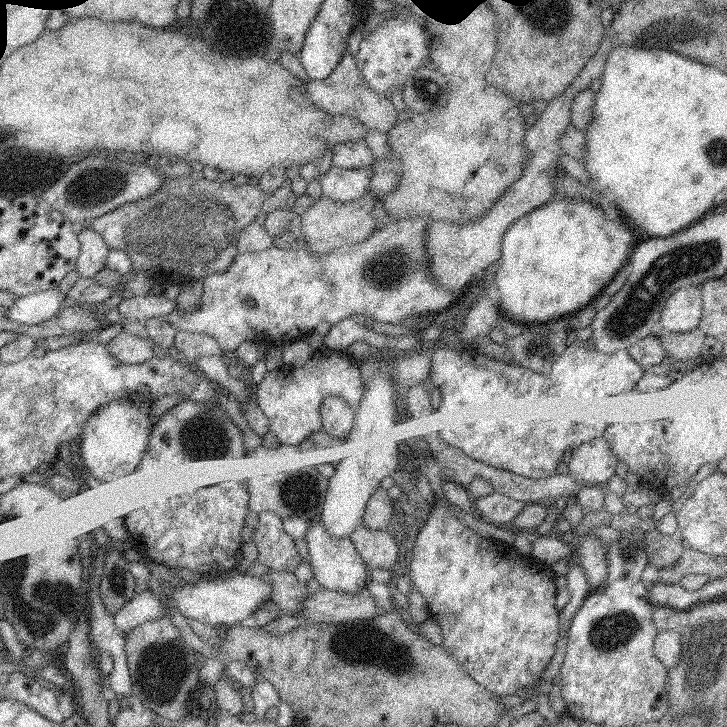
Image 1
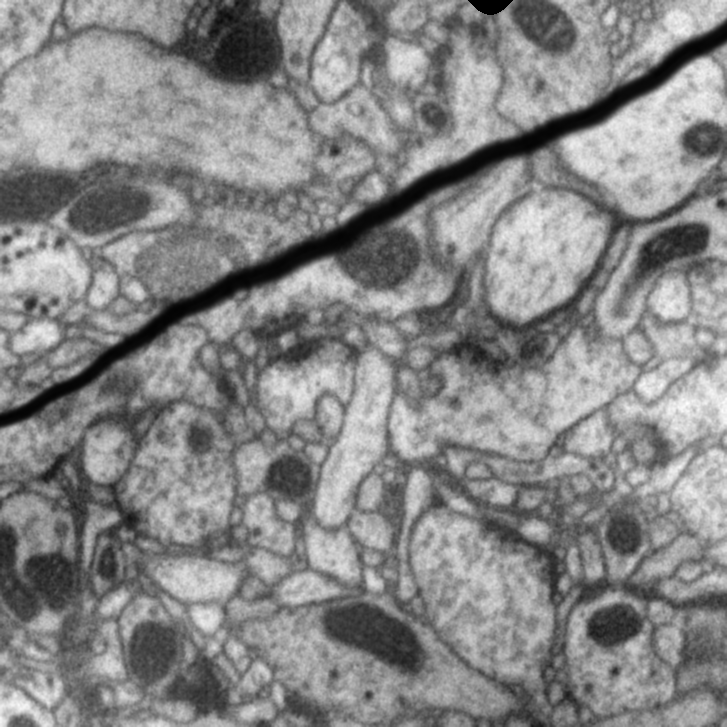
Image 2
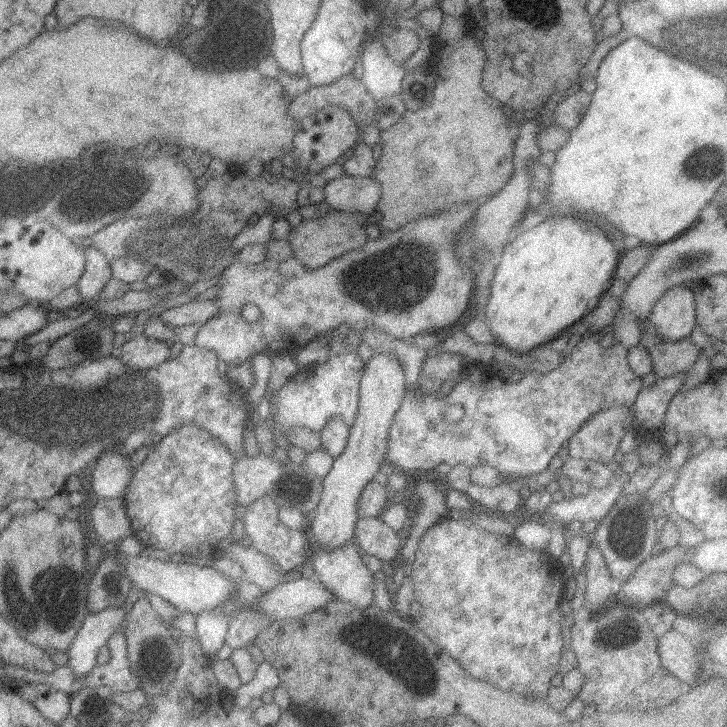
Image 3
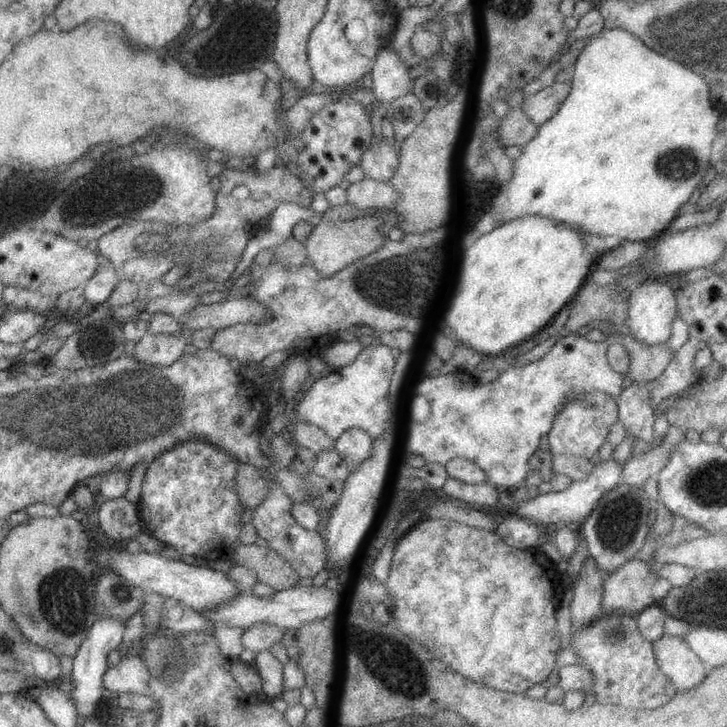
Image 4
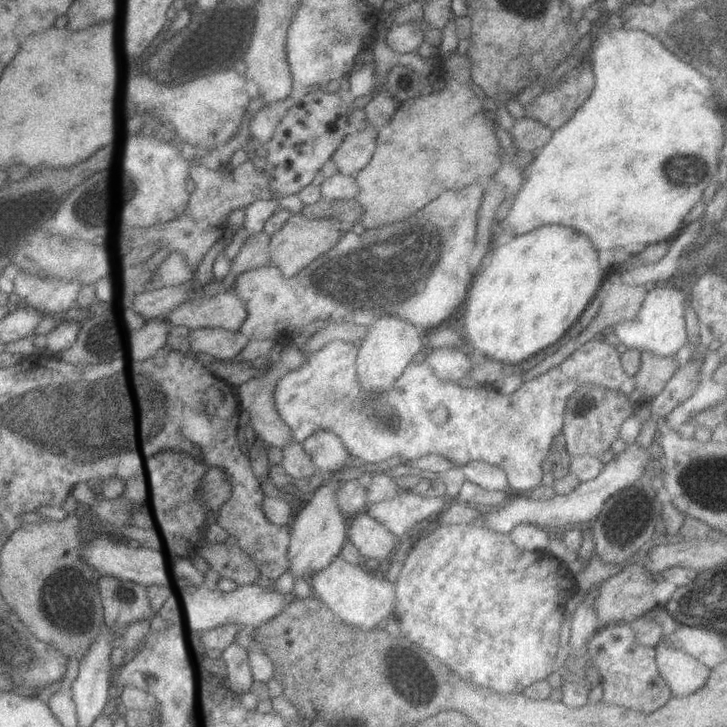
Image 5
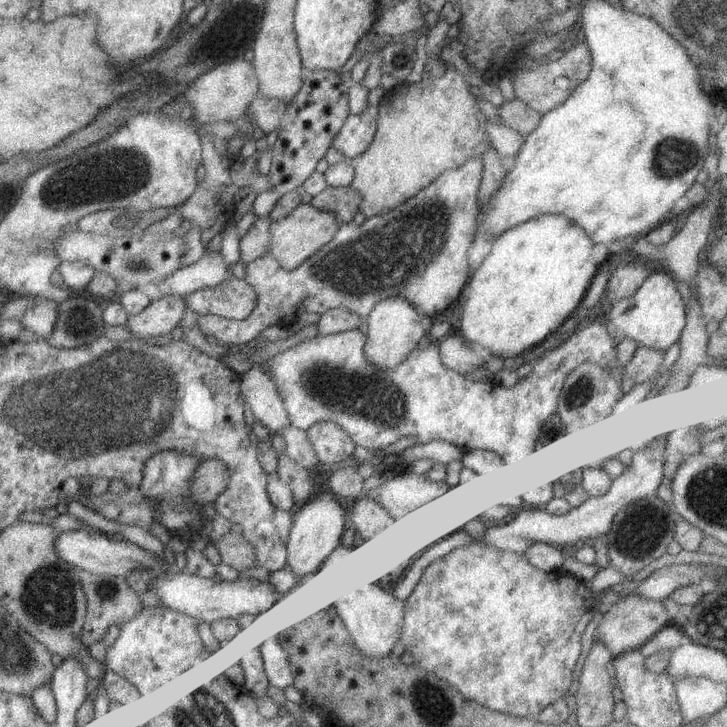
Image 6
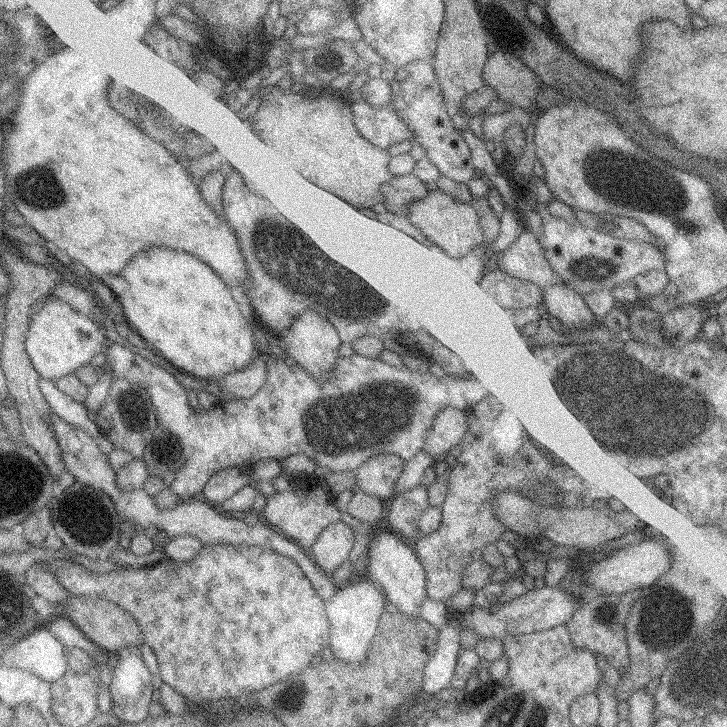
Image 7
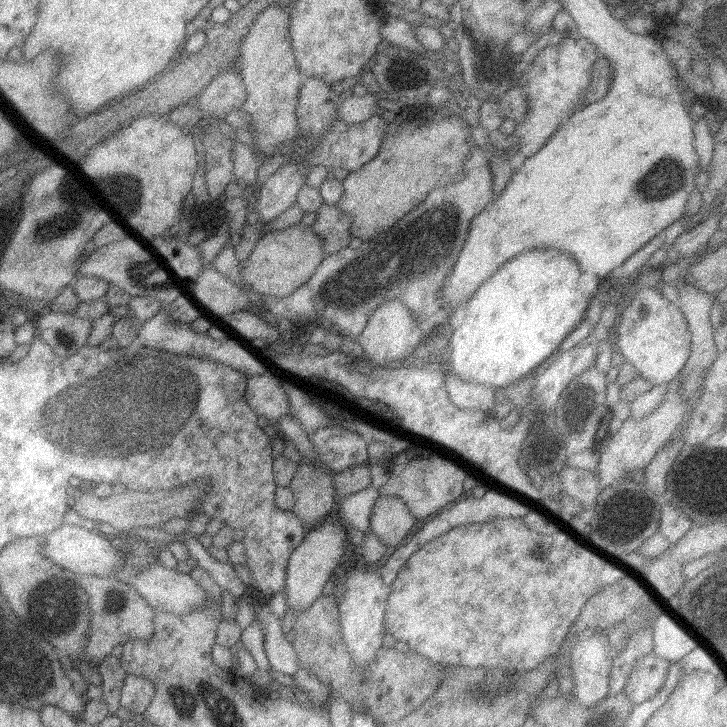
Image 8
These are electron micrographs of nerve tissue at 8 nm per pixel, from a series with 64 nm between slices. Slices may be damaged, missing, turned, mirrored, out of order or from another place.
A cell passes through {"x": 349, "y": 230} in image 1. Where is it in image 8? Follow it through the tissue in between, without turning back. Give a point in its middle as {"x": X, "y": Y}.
{"x": 284, "y": 260}

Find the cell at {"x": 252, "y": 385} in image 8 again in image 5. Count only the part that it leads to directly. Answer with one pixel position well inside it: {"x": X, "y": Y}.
{"x": 256, "y": 396}

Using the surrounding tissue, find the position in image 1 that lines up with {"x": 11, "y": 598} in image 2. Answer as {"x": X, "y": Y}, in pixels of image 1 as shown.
{"x": 19, "y": 621}

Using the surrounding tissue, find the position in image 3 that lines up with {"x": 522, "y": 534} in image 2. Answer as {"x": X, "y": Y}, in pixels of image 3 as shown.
{"x": 526, "y": 541}

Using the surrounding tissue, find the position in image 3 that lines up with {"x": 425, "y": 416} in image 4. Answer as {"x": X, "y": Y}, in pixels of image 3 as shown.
{"x": 453, "y": 421}

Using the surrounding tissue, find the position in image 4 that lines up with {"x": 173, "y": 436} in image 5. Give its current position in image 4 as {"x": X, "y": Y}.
{"x": 194, "y": 437}

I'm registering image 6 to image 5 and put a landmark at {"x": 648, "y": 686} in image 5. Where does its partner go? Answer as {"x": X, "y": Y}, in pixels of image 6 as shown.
{"x": 665, "y": 706}

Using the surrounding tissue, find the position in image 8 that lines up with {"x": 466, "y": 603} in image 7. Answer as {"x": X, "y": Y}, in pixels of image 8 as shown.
{"x": 251, "y": 585}

